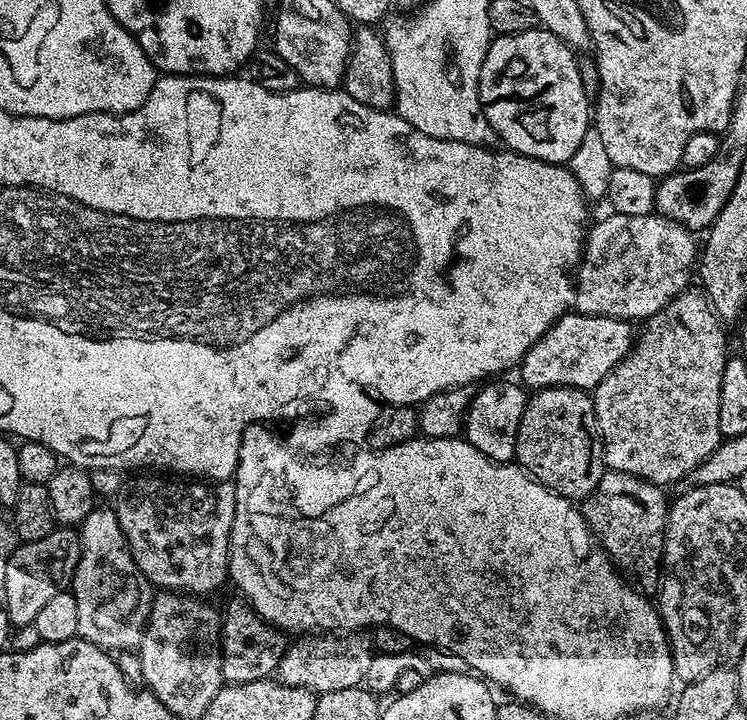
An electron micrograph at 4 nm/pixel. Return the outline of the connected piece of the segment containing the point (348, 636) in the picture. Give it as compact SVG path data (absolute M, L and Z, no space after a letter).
M340 630L335 634L316 634L311 637L308 645L300 644L289 647L288 653L278 662L274 676L281 684L286 686L298 686L308 688L311 692L323 694L334 690L346 690L363 685L366 678L366 670L370 667L370 662L374 655L374 644L371 639L367 640L367 635L356 630Z

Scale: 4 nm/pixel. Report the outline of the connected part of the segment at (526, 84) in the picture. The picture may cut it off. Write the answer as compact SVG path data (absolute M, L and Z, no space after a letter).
M538 26L534 30L526 30L526 34L514 34L513 36L496 36L491 41L489 48L486 50L486 58L482 62L480 71L480 107L485 118L490 122L490 126L498 137L499 143L505 149L514 151L520 156L529 156L535 160L543 160L545 164L567 165L572 156L583 144L583 138L590 128L590 99L582 86L582 78L579 77L579 68L576 65L577 57L573 49L562 43L557 36L549 32L547 28Z

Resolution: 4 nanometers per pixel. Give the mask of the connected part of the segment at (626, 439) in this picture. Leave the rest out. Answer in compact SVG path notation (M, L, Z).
M692 291L680 292L664 308L643 321L641 328L644 329L641 332L639 329L628 355L623 360L619 360L614 366L614 370L610 374L606 374L606 378L602 378L602 382L596 385L591 393L592 405L596 411L596 430L604 449L604 462L613 472L625 472L631 476L649 480L651 484L671 486L675 480L690 474L690 470L694 470L703 463L719 447L722 441L720 427L718 426L718 398L722 394L722 370L724 369L724 363L728 361L730 349L728 349L728 340L724 337L725 325L720 317L716 315L716 311L712 309L712 303L710 303L703 291Z

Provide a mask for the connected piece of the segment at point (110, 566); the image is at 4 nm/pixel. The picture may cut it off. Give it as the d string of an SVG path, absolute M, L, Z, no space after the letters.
M97 507L78 528L81 560L70 585L78 602L78 636L109 654L139 649L152 612L148 579L138 570L126 534L111 507Z

